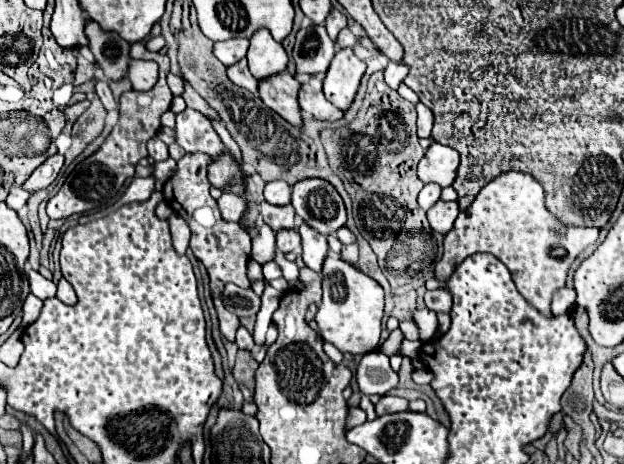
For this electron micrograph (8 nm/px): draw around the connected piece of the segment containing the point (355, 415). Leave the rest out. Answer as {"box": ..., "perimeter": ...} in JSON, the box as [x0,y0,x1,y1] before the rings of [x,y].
{"box":[347,406,367,428],"perimeter":[[[357,406],[357,408],[349,408],[349,420],[347,420],[347,428],[355,428],[359,424],[363,424],[367,420],[365,412]]]}

